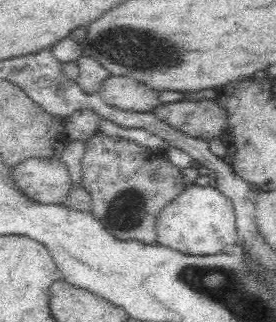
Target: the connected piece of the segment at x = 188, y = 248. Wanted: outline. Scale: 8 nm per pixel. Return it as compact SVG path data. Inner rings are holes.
M194 182L185 186L183 192L179 192L173 200L169 201L157 215L156 234L159 245L177 249L179 252L205 256L225 251L231 245L237 245L239 230L236 225L236 213L232 200L221 192L216 183L209 186L197 186Z

